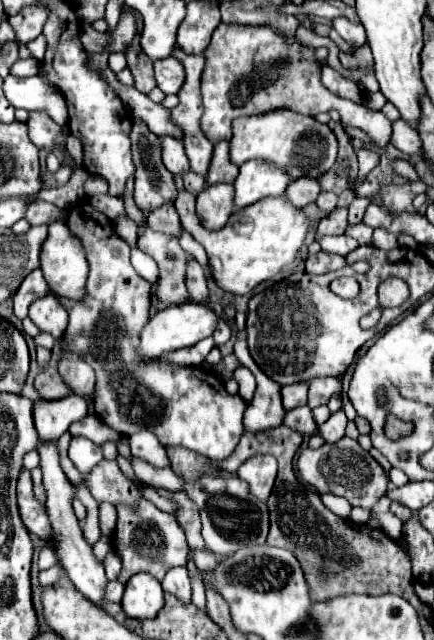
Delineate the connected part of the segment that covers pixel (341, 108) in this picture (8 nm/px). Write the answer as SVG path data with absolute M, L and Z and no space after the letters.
M219 24L217 30L213 32L213 40L209 44L209 48L205 50L205 70L203 70L203 76L201 76L201 98L203 98L203 116L201 116L201 130L203 134L211 140L211 142L219 142L219 140L229 140L231 138L231 122L239 116L253 116L253 114L265 114L269 110L277 110L277 108L287 108L287 110L293 110L293 112L299 112L299 114L305 114L305 116L317 116L319 112L329 112L329 110L336 110L340 114L340 121L347 122L347 124L353 124L361 130L365 130L371 138L373 138L373 144L383 148L389 144L389 138L391 138L391 122L380 112L367 109L364 105L355 104L351 100L344 98L337 98L335 94L331 94L329 90L325 90L325 86L321 84L321 64L317 62L315 58L315 50L309 48L309 46L303 46L295 36L283 36L283 34L277 34L273 28L269 26L239 26L239 24Z

